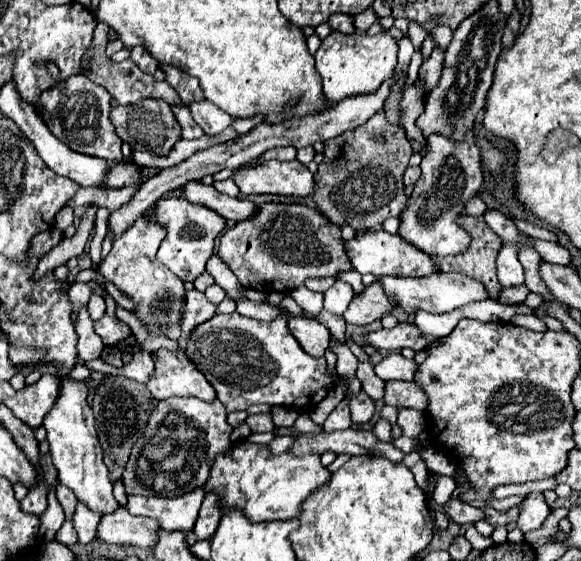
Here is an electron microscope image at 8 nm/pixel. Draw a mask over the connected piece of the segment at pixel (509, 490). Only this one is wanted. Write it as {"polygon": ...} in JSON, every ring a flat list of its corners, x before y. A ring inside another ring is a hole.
{"polygon":[[552,478,548,480,531,481,524,484,504,484,498,486,492,494,496,500,504,500,504,498,510,498,510,496,526,496,531,492,539,492,539,490,550,490,554,488,556,482,552,482]]}

